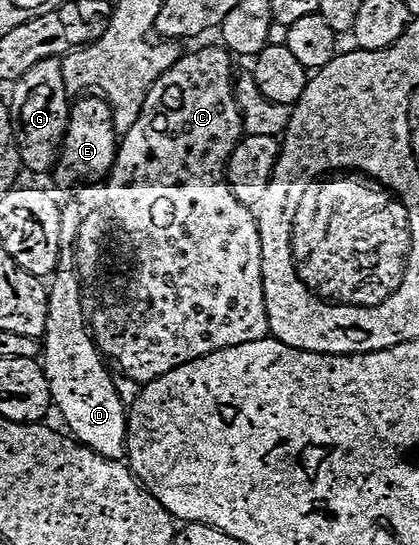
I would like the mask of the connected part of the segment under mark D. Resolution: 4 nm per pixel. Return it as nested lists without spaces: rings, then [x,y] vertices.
[[[61,206],[61,255],[57,261],[57,269],[47,282],[47,324],[45,333],[39,339],[39,361],[41,371],[47,376],[52,409],[61,413],[66,426],[64,429],[87,448],[99,452],[99,456],[121,460],[126,457],[125,429],[129,427],[127,402],[121,399],[121,394],[109,375],[110,367],[98,350],[87,325],[87,310],[85,314],[85,302],[81,299],[83,282],[78,275],[74,258],[76,234],[79,232],[82,215],[82,211],[77,211],[73,206]]]

